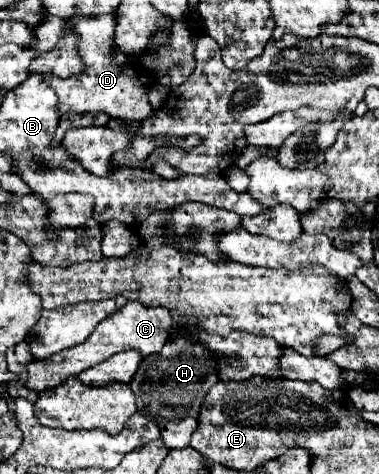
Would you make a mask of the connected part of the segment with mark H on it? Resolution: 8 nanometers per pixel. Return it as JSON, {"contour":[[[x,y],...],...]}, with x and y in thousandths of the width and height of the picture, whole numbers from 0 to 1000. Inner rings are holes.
{"contour":[[[472,713],[425,747],[383,751],[377,772],[367,772],[367,789],[356,789],[356,806],[340,814],[361,835],[361,865],[388,873],[388,882],[425,903],[435,941],[446,949],[467,949],[504,937],[504,916],[520,907],[530,848],[562,810],[573,810],[573,789],[557,743],[525,726],[504,726],[493,713]]]}

